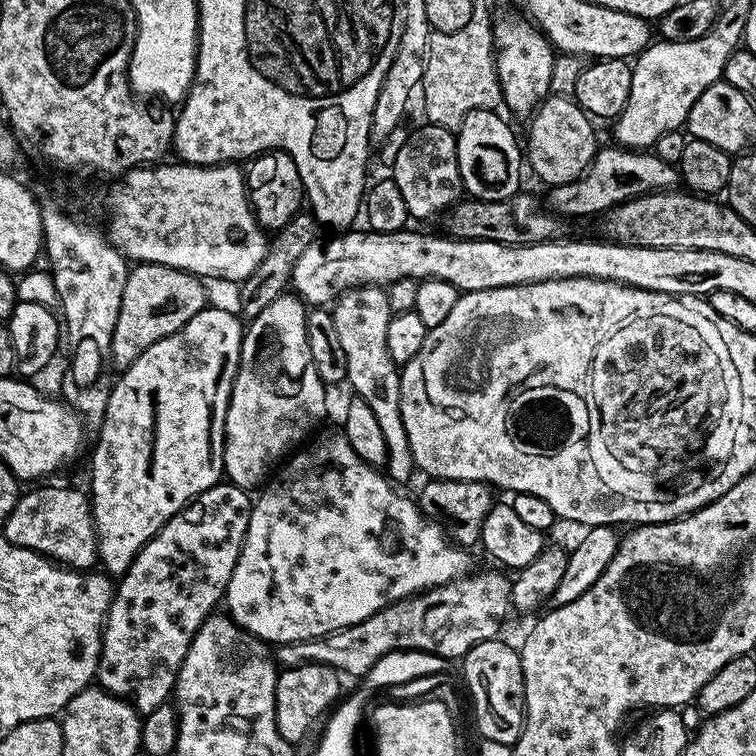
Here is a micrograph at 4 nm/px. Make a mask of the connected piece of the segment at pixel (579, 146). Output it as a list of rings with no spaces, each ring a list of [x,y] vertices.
[[[549,95],[530,117],[526,140],[526,164],[544,183],[544,186],[574,182],[590,166],[596,157],[598,143],[592,129],[593,117],[576,105],[575,99],[561,95]]]

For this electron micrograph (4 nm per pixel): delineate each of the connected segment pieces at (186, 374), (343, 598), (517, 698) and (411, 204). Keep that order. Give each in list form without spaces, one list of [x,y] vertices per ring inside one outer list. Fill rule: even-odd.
[[[207,306],[176,333],[154,342],[113,383],[106,418],[92,452],[92,520],[96,523],[96,555],[109,577],[119,578],[134,558],[185,506],[221,483],[224,471],[224,427],[232,397],[245,325],[235,311]]]
[[[343,431],[324,432],[321,436],[315,436],[313,435],[303,447],[293,451],[287,457],[283,467],[263,485],[262,491],[259,493],[261,496],[255,497],[248,529],[244,535],[244,548],[240,552],[238,562],[234,566],[234,574],[228,583],[227,615],[231,616],[233,622],[240,628],[245,628],[251,636],[256,636],[259,640],[272,646],[293,644],[299,640],[313,640],[319,636],[329,636],[332,632],[342,630],[346,626],[360,624],[396,600],[406,600],[408,597],[416,595],[417,592],[440,590],[443,584],[444,587],[451,585],[453,580],[467,576],[474,568],[471,558],[468,557],[470,555],[469,549],[452,543],[448,539],[448,533],[420,511],[417,501],[413,497],[411,500],[408,496],[399,496],[392,489],[395,488],[393,481],[389,480],[379,467],[362,462],[362,458],[358,458],[358,454],[354,454],[354,446],[350,446],[350,442],[344,436]]]
[[[504,638],[478,642],[462,657],[464,680],[476,711],[476,728],[490,742],[514,745],[524,729],[524,675],[520,653]]]
[[[427,122],[413,129],[390,167],[390,176],[401,191],[413,219],[430,218],[440,211],[447,211],[463,193],[455,133]]]

